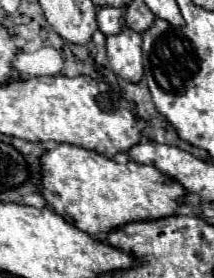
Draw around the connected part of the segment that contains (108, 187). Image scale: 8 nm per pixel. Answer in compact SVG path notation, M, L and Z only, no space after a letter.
M66 143L42 155L42 169L42 197L60 217L90 235L106 235L134 221L156 221L176 215L176 209L184 205L182 199L188 195L178 181L172 181L156 167L136 161L116 163L96 151Z

